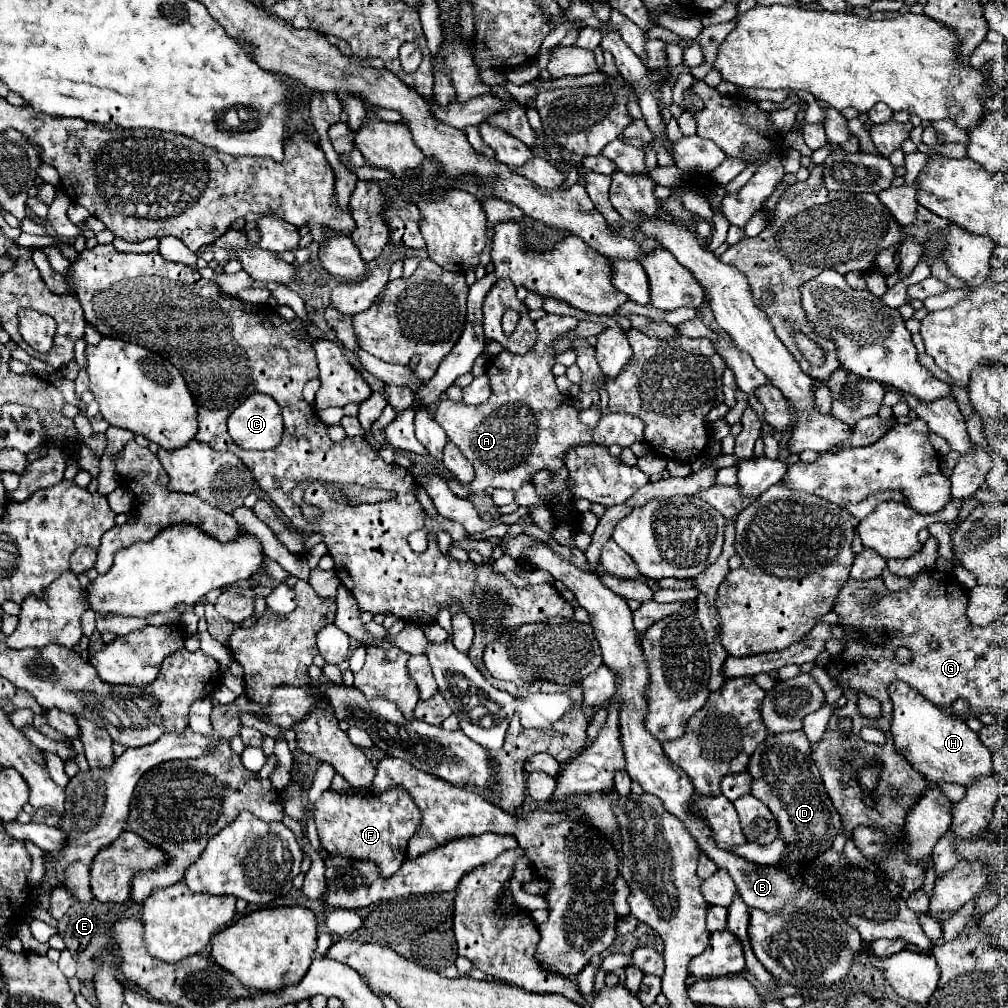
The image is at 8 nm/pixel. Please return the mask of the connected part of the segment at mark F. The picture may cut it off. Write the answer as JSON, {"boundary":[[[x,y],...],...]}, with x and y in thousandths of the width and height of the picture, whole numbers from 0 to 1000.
{"boundary":[[[389,781],[377,789],[337,789],[325,783],[312,797],[312,814],[319,840],[327,848],[371,854],[375,858],[377,870],[383,872],[389,870],[401,856],[405,834],[417,822],[419,809],[409,789],[405,789],[405,785],[399,785],[397,781]]]}

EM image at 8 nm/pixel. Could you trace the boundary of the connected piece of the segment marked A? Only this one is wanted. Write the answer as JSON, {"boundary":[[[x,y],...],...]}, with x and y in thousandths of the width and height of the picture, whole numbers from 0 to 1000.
{"boundary":[[[540,313],[538,316],[532,318],[532,330],[534,330],[534,338],[532,342],[522,350],[522,352],[512,352],[506,350],[504,346],[498,346],[498,350],[490,352],[484,358],[484,374],[486,374],[486,386],[488,392],[482,400],[476,402],[460,402],[458,398],[446,398],[446,396],[438,396],[431,408],[431,416],[433,420],[442,428],[442,434],[446,439],[450,439],[458,451],[470,459],[472,465],[472,475],[470,475],[470,483],[494,483],[494,485],[508,485],[514,487],[518,481],[528,479],[528,471],[532,467],[544,467],[548,471],[548,479],[544,479],[544,483],[548,483],[548,487],[562,487],[565,485],[563,479],[563,463],[560,459],[560,451],[571,443],[571,441],[615,441],[625,443],[631,438],[639,438],[639,420],[635,420],[635,416],[621,412],[621,410],[603,410],[595,414],[593,424],[583,426],[575,420],[573,416],[573,406],[567,404],[567,398],[558,392],[552,386],[550,380],[550,372],[548,372],[548,354],[552,352],[546,342],[548,338],[565,328],[567,324],[571,324],[571,316],[569,314],[558,314],[558,313]]]}

